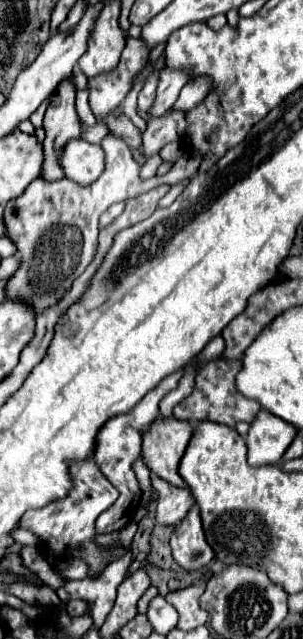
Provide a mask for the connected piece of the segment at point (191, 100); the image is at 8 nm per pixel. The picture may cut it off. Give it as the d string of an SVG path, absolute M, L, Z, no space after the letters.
M201 77L201 79L195 79L195 83L191 83L191 85L185 85L183 89L181 89L181 95L179 95L179 99L175 101L175 109L183 109L183 111L189 111L189 109L193 109L195 105L199 105L201 101L205 101L205 97L207 97L207 93L211 93L211 87L213 87L213 83L211 83L211 79L207 77Z

